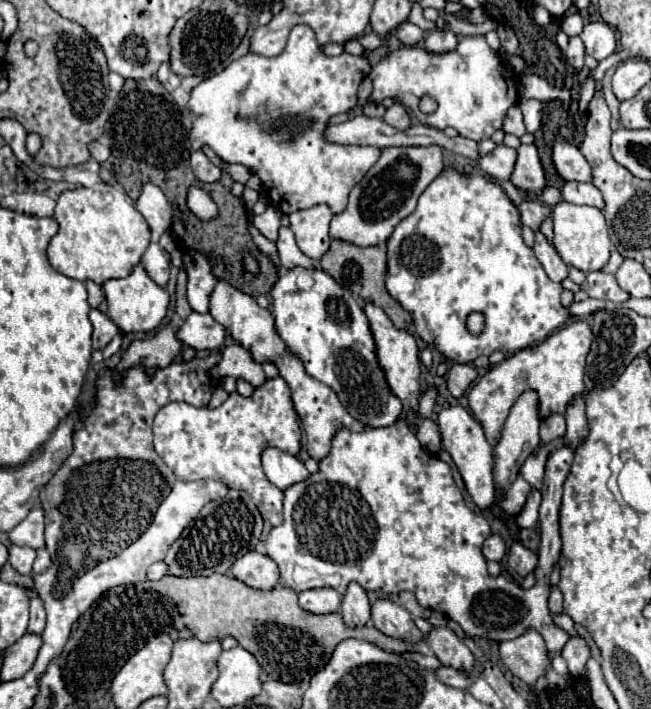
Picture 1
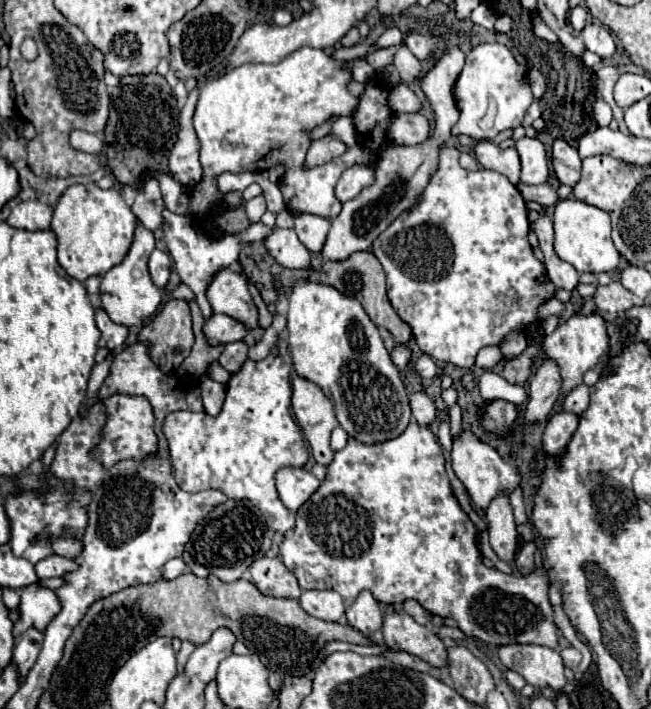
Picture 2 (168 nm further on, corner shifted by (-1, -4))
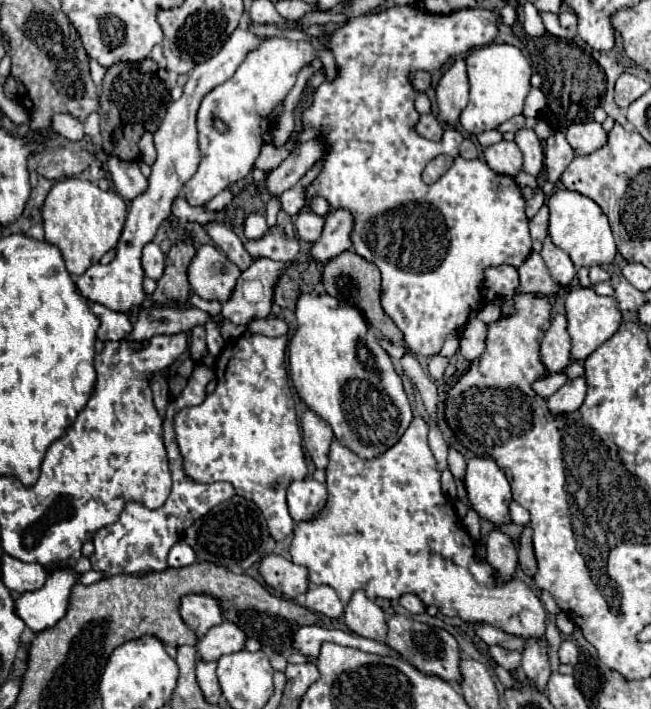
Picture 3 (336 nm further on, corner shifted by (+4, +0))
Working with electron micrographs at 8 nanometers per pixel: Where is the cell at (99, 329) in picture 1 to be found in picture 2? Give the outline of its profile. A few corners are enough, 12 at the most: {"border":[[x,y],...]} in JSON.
{"border":[[96,309],[102,345],[118,349],[128,327],[114,323],[104,309]]}

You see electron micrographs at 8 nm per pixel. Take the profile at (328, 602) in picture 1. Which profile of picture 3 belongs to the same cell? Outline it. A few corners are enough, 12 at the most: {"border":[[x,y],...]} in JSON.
{"border":[[309,587],[305,607],[331,619],[343,615],[335,589]]}

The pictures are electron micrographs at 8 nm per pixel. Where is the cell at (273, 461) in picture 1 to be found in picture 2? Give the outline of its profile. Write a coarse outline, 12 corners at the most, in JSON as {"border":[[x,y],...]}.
{"border":[[280,469],[282,503],[296,513],[320,487],[306,469]]}

